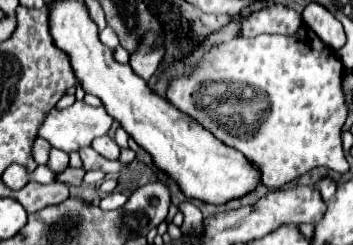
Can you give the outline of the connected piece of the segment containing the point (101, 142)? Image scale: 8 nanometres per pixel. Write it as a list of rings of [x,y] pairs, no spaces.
[[[108,135],[96,137],[96,141],[92,141],[92,147],[94,147],[94,151],[98,151],[98,153],[100,153],[102,157],[106,157],[106,159],[118,159],[120,147],[118,147],[116,141],[110,139]]]

